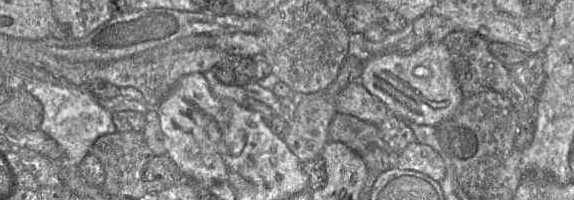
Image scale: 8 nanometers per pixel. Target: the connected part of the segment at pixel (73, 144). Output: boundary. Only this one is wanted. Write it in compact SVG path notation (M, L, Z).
M32 80L26 89L41 103L43 117L40 129L57 142L63 152L62 161L78 167L102 135L117 131L109 110L102 107L86 86L67 82Z

